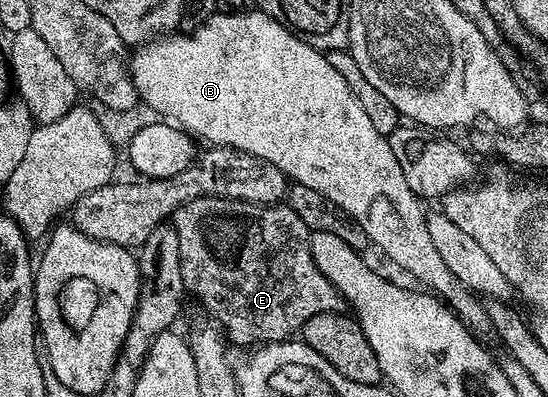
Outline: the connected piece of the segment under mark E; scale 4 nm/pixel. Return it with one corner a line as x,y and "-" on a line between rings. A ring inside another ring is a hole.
205,197
191,200
185,206
179,207
171,215
171,223
179,236
179,248
181,249
181,262
183,264
182,276
186,291
192,296
194,294
201,301
201,306
205,309
204,313
227,332
228,341
232,345
234,342
235,345
241,346
237,348
256,348
267,342
284,342
292,339
301,331
303,324
307,324
307,320
311,320
311,316
336,314
346,309
345,299
341,297
341,293
335,288
335,284
331,284
331,280
327,280
327,276
323,276
323,272
319,272
319,268
311,256
311,244
309,243
311,231
307,228
307,224
303,224
303,220
299,220
299,216
295,216
295,212
288,204
261,205
259,203
241,202
239,199

